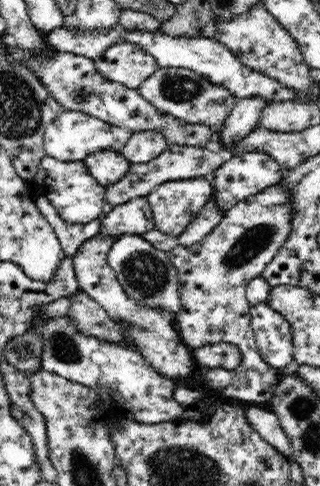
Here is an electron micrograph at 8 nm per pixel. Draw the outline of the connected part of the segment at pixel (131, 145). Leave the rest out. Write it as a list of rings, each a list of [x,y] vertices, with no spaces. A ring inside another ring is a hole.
[[[134,132],[121,153],[131,165],[146,164],[156,159],[162,151],[166,151],[168,144],[168,139],[160,132]]]

